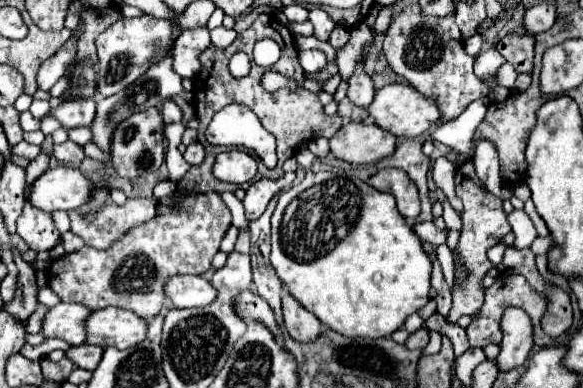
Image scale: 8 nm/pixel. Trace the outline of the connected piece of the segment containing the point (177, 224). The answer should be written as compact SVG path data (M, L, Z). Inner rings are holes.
M189 192L175 214L157 214L153 220L131 228L113 246L97 250L83 246L79 252L55 260L49 286L63 302L81 302L91 310L119 306L151 320L169 306L165 284L177 274L205 274L219 252L221 238L231 226L231 212L215 192Z

